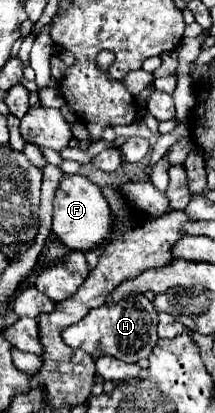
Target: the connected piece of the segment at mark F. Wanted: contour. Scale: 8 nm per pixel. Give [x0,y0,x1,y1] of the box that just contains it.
[52,175,112,249]

